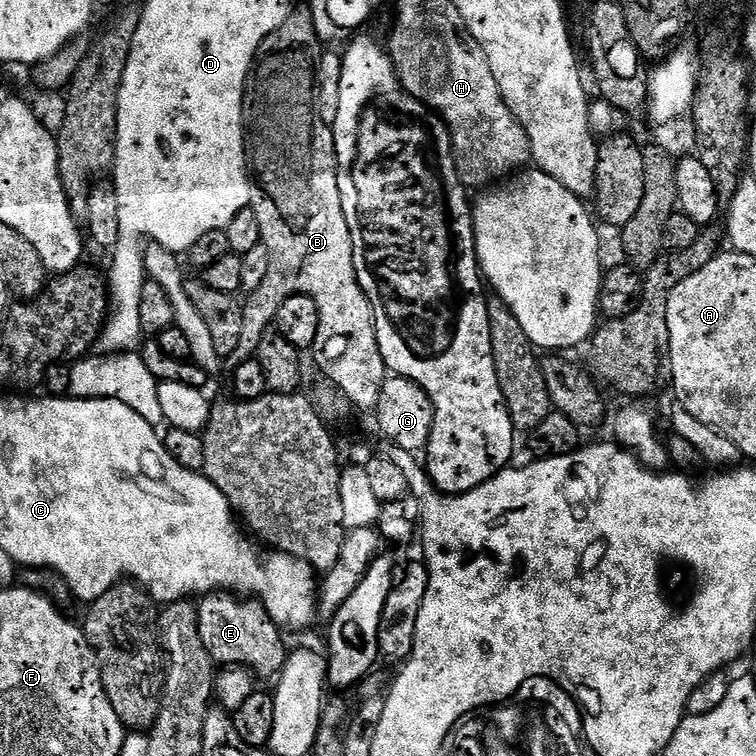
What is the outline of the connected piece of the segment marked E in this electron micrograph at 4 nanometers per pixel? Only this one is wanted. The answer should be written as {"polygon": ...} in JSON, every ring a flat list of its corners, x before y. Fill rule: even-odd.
{"polygon":[[227,590,213,592,199,601,196,613,198,634,202,634,202,646,206,646,213,665,246,668,261,681,279,677,290,648,284,645,285,633,280,625,274,623,259,600,241,598]]}

